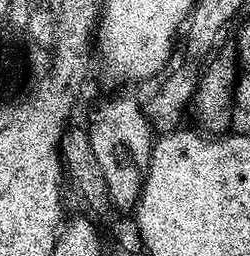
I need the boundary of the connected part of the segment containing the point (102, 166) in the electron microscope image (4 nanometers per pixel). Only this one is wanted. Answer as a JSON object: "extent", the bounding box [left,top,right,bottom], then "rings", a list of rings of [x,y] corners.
{"extent":[86,96,154,214],"rings":[[[112,96],[104,100],[92,112],[92,117],[86,123],[89,144],[94,158],[98,160],[99,169],[106,180],[106,190],[109,192],[109,202],[117,213],[128,214],[133,211],[142,194],[144,179],[150,166],[150,154],[154,143],[154,131],[145,116],[141,101],[136,101],[132,96]]]}

